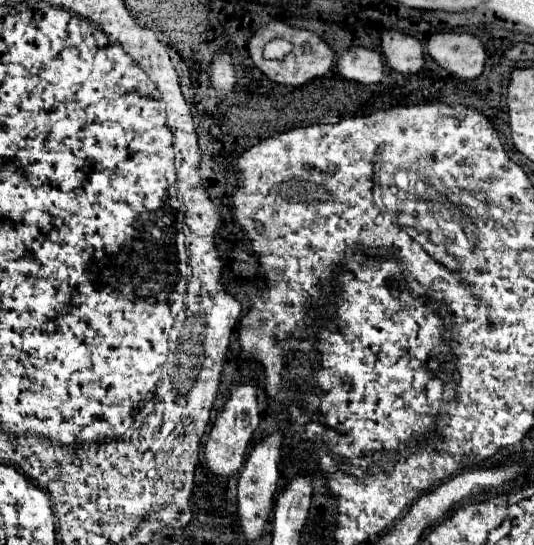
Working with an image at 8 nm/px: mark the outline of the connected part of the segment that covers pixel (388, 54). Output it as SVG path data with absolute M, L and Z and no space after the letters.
M388 31L382 35L382 53L398 73L418 73L424 67L424 49L412 35Z

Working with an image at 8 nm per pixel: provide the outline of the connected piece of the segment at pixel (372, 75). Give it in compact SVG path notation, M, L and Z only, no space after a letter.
M350 47L342 53L340 61L336 63L338 71L356 83L372 85L378 83L384 73L384 63L380 53L364 47Z

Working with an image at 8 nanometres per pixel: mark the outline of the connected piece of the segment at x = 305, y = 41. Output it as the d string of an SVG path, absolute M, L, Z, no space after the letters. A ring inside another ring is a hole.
M272 21L264 27L260 27L254 37L250 39L248 43L248 51L250 51L250 57L254 61L254 65L274 83L280 83L280 85L292 85L292 87L298 87L298 85L304 85L306 81L310 79L316 79L316 77L324 77L332 65L334 65L334 51L312 31L304 31L304 29L294 29L294 27L288 27L286 23L282 21ZM272 39L286 39L294 45L294 51L282 59L282 61L266 61L262 57L262 49L268 41Z

